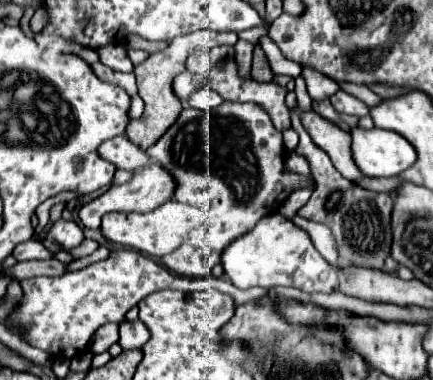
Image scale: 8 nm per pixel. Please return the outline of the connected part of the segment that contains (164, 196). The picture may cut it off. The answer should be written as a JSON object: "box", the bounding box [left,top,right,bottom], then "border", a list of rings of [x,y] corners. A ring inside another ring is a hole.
{"box":[80,163,174,229],"border":[[[150,163],[142,169],[132,171],[132,179],[128,183],[122,185],[112,185],[106,193],[102,193],[100,197],[92,199],[90,203],[86,203],[80,209],[80,221],[84,227],[88,229],[98,229],[100,227],[100,219],[102,215],[110,213],[110,211],[124,211],[124,213],[148,213],[150,209],[160,207],[164,201],[170,201],[174,193],[174,181],[168,175],[168,171],[164,171],[158,163]]]}

